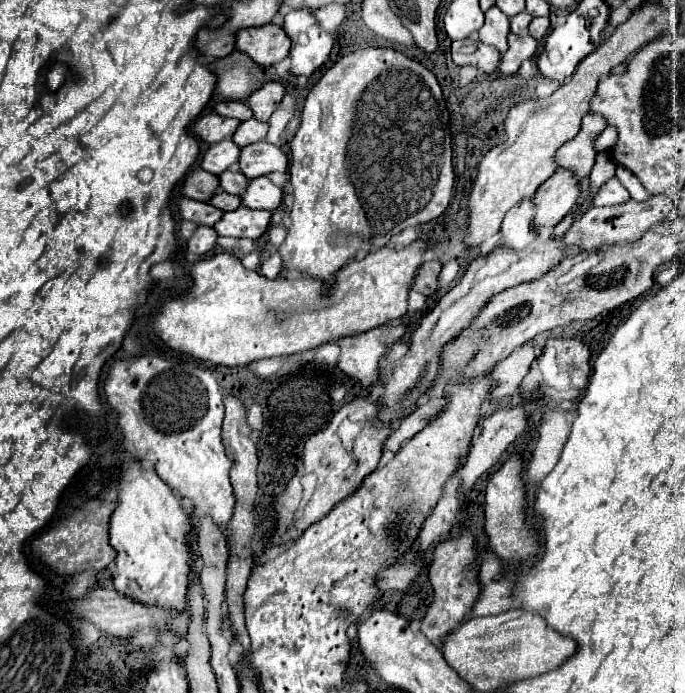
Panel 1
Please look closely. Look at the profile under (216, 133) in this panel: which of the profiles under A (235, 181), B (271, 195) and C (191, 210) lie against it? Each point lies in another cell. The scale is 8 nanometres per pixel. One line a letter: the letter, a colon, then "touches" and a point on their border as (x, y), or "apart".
A: apart
B: apart
C: apart

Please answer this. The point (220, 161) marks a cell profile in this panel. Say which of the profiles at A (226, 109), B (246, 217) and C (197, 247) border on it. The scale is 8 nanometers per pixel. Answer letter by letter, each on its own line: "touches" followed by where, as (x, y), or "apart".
A: apart
B: apart
C: apart

